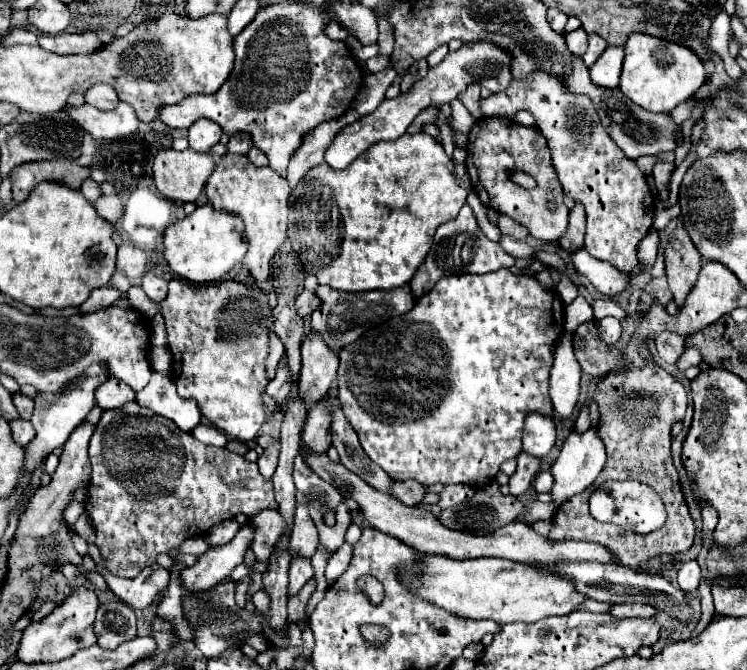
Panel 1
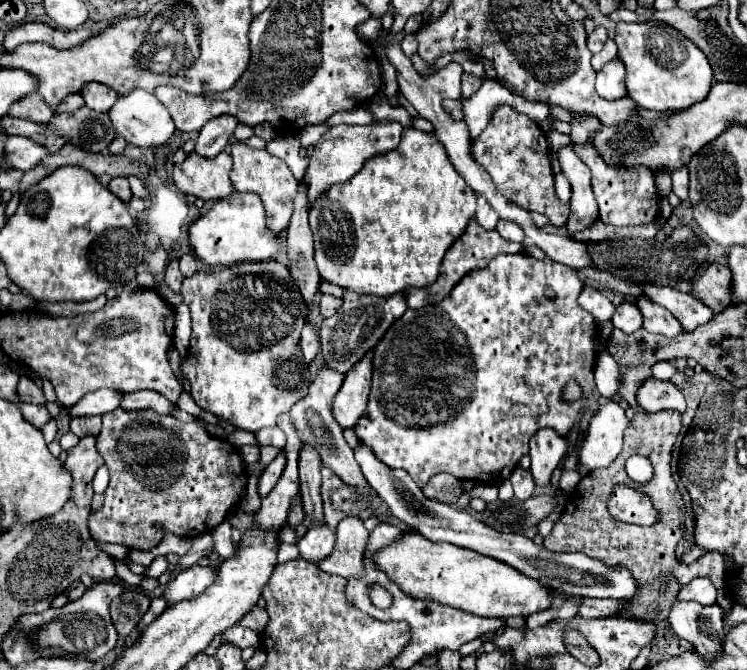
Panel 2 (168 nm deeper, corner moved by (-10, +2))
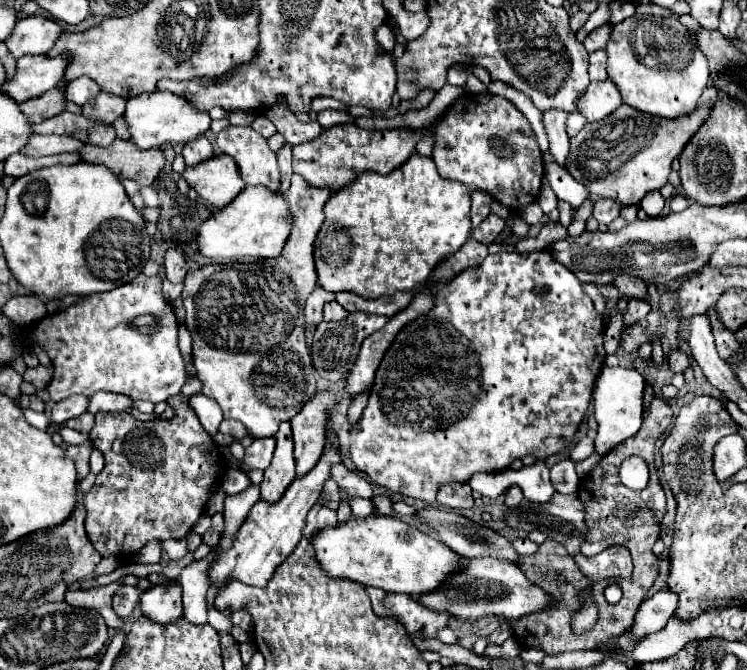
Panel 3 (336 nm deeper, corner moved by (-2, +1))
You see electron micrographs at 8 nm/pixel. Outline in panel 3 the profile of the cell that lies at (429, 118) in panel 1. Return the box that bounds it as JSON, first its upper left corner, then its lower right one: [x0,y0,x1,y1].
[311,97,347,113]

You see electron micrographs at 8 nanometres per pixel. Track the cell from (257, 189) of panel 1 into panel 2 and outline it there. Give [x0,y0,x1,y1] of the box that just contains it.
[229,142,297,236]

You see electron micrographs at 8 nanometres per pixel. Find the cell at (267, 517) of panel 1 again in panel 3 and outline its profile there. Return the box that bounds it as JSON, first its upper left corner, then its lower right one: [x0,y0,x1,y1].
[261,421,295,503]

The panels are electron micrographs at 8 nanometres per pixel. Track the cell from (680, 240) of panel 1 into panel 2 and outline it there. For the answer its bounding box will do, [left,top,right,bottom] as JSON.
[691,266,731,314]

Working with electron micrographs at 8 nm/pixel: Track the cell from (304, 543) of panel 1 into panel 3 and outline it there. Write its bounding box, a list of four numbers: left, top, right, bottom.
[291,391,335,477]

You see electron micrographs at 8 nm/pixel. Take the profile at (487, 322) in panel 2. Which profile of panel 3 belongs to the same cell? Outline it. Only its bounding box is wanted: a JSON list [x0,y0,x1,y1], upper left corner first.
[351,251,605,503]

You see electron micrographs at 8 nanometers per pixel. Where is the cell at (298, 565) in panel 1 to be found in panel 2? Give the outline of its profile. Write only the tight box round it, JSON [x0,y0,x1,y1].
[297,524,335,564]

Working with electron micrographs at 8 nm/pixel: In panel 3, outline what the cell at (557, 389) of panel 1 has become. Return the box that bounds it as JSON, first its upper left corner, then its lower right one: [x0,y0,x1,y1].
[593,367,645,455]

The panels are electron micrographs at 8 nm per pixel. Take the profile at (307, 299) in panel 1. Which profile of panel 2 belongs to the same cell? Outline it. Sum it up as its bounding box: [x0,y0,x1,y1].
[319,294,341,318]

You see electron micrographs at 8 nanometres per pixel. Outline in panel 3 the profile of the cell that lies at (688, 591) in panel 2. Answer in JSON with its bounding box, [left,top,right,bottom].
[631,591,677,641]

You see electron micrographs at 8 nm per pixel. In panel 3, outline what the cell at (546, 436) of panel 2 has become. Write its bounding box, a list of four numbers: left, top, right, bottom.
[507,459,555,503]

